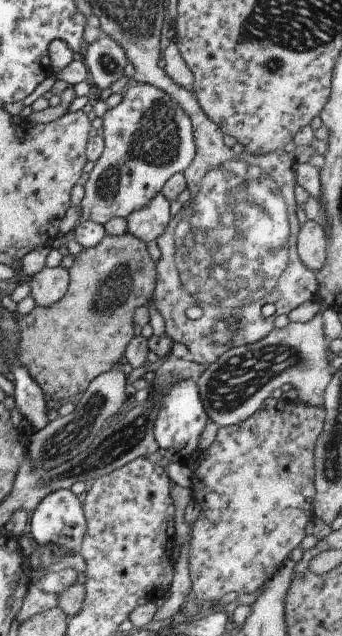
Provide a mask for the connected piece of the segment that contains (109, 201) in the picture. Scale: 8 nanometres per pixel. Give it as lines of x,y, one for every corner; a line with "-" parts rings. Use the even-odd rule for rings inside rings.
135,82
121,94
122,101
103,115
103,151
94,167
83,179
85,194
80,202
80,218
65,234
66,242
75,238
75,229
81,222
92,221
105,225
113,218
127,219
133,212
146,208
161,193
163,186
176,173
183,173
195,155
195,138
191,118
167,93
158,87

